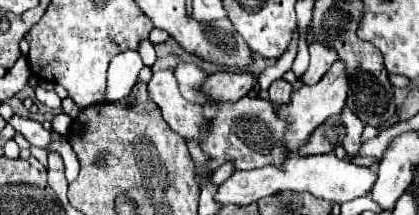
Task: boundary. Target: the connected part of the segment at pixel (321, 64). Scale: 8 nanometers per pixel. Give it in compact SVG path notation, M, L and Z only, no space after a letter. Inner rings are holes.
M309 44L309 52L311 52L311 64L307 68L307 72L299 78L301 84L317 84L321 80L321 76L331 68L331 64L337 60L337 54L331 48L325 48L323 44Z

